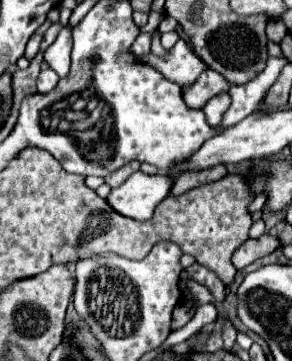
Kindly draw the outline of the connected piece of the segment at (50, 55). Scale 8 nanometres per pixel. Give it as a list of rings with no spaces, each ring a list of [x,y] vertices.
[[[64,27],[56,41],[44,51],[44,61],[50,69],[58,73],[58,77],[66,77],[70,73],[70,49],[72,49],[72,33]]]

